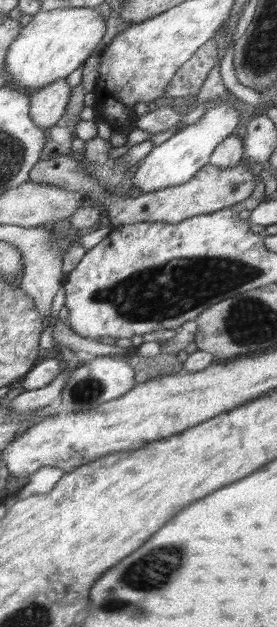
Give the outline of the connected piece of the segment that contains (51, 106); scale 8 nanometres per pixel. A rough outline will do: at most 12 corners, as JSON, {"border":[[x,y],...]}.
{"border":[[66,79],[33,92],[28,114],[48,129],[64,115],[70,99]]}

